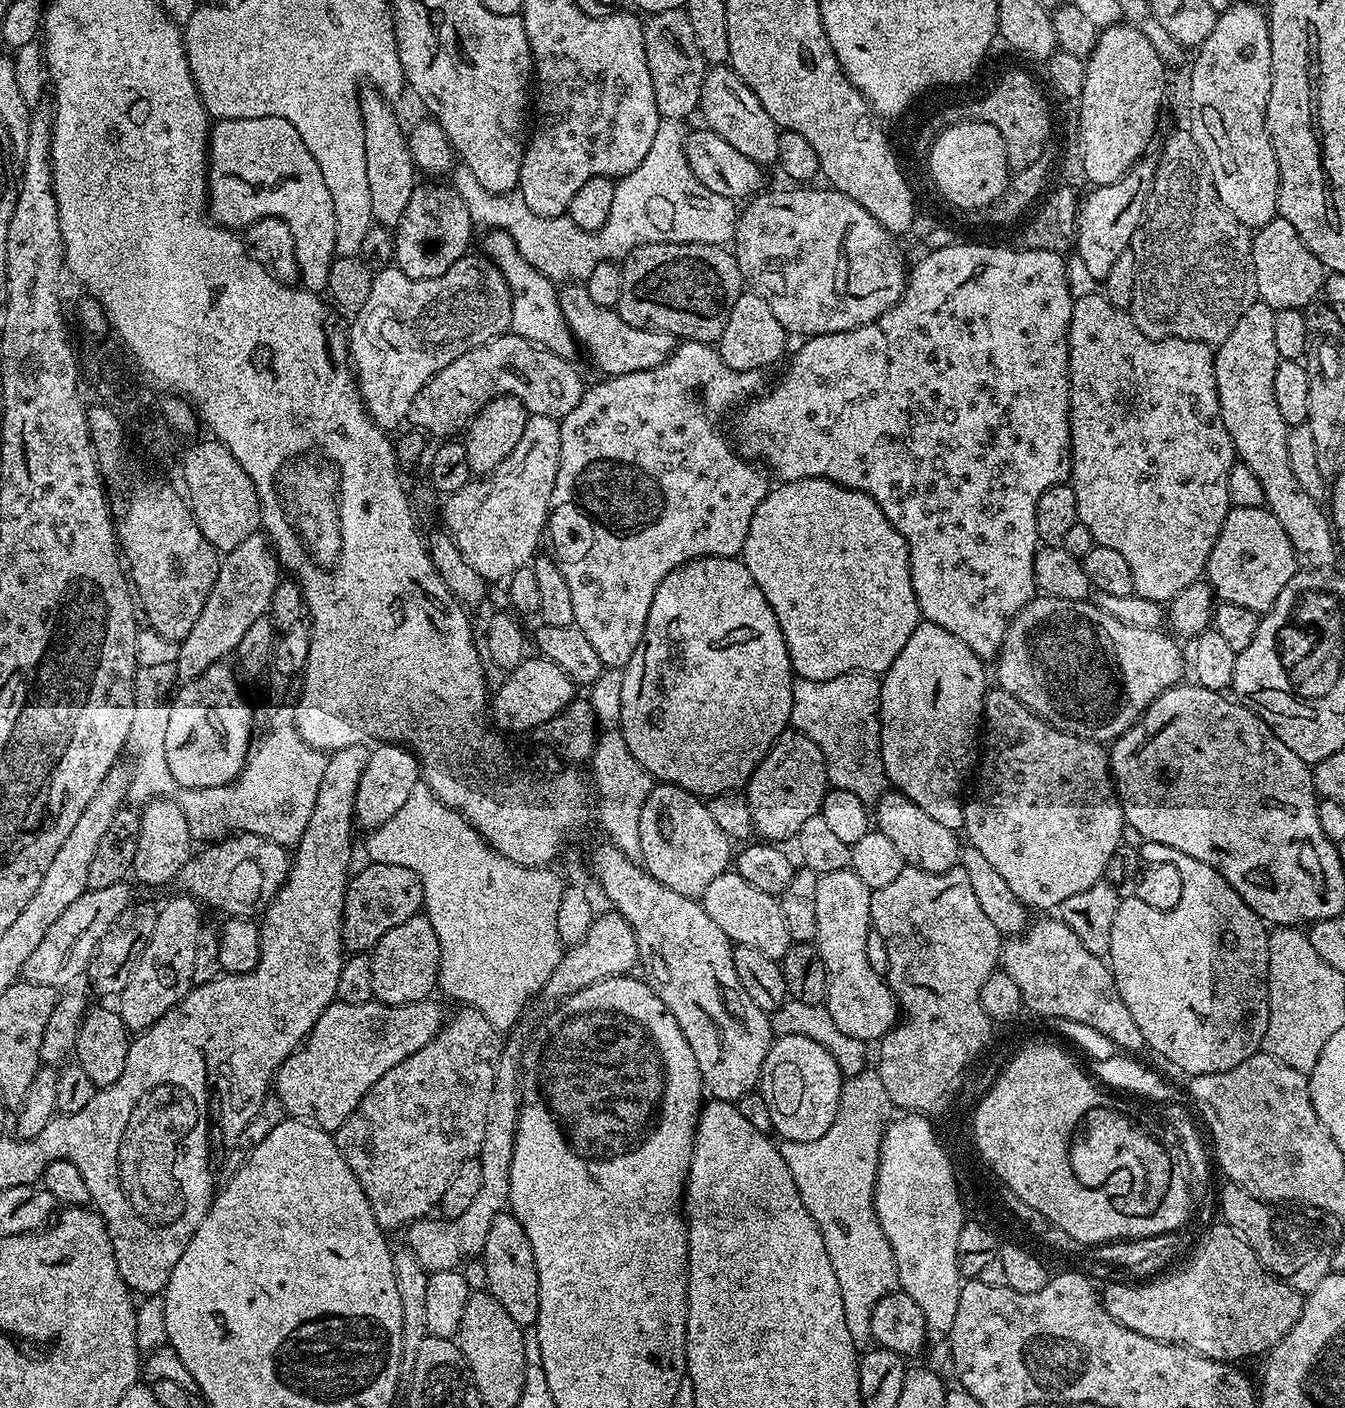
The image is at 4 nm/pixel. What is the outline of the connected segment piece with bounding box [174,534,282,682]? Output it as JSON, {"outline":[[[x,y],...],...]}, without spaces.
{"outline":[[[263,535],[250,536],[240,546],[223,553],[216,581],[206,598],[206,606],[202,606],[202,614],[198,614],[194,630],[190,630],[190,634],[179,641],[177,648],[180,649],[174,656],[176,674],[181,681],[195,680],[211,664],[221,663],[228,658],[224,656],[231,657],[235,653],[243,634],[254,620],[269,611],[272,595],[281,576],[282,569],[276,553]]]}

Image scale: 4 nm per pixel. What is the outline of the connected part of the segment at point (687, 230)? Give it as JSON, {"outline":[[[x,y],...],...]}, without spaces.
{"outline":[[[663,143],[650,146],[646,158],[642,158],[642,166],[630,174],[619,177],[616,180],[614,190],[614,202],[610,205],[610,218],[606,226],[597,232],[582,230],[582,226],[574,226],[574,222],[567,214],[562,216],[539,216],[526,206],[526,202],[518,194],[497,194],[488,192],[466,170],[455,173],[455,183],[462,202],[466,202],[466,210],[470,210],[473,225],[484,230],[499,230],[508,232],[510,238],[514,238],[516,249],[544,276],[551,278],[553,282],[584,282],[587,281],[590,270],[602,262],[611,260],[619,261],[621,258],[634,251],[640,244],[719,244],[727,245],[735,237],[738,208],[729,197],[722,194],[714,194],[714,190],[706,190],[694,178],[694,174],[685,165],[683,159],[664,160]]]}

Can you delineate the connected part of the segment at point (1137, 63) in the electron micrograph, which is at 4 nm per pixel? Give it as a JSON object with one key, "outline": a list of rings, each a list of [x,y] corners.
{"outline":[[[1121,22],[1103,29],[1097,35],[1096,45],[1086,61],[1086,86],[1078,101],[1080,107],[1080,164],[1089,185],[1099,186],[1118,182],[1145,155],[1148,143],[1156,132],[1160,120],[1160,107],[1164,104],[1165,64],[1158,56],[1146,34],[1129,23]]]}

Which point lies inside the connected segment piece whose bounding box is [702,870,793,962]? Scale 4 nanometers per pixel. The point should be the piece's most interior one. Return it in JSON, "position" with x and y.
{"position":[749,916]}

